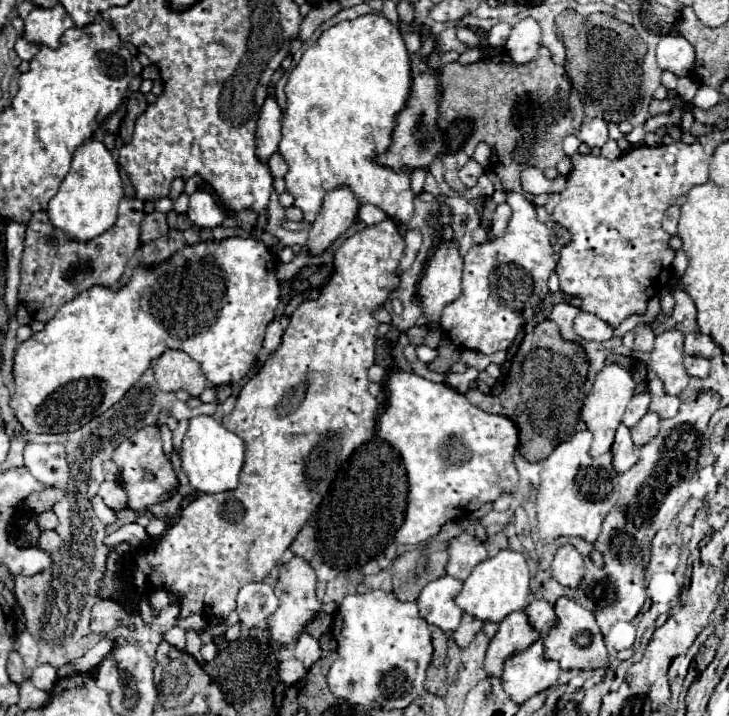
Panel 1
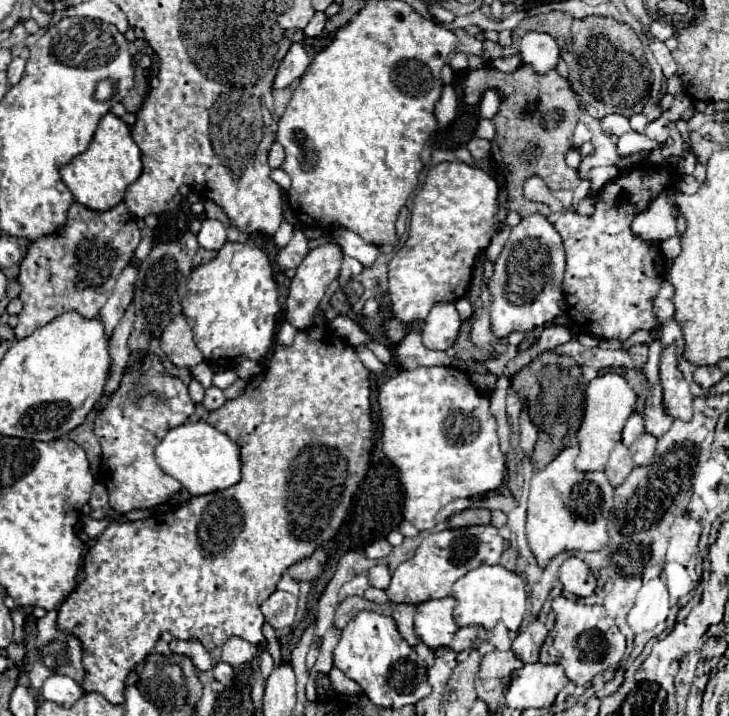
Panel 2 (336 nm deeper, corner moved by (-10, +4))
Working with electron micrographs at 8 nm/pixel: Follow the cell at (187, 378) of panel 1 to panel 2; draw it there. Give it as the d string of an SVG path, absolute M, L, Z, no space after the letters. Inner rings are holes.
M182 314L174 316L170 320L170 324L166 326L166 330L160 338L160 348L164 350L166 358L178 368L194 368L200 362L204 362L204 356L196 348L192 330Z

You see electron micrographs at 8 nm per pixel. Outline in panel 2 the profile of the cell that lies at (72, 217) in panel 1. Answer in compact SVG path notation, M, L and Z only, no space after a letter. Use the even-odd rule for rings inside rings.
M108 112L100 120L98 130L96 130L88 150L82 152L80 156L76 156L72 162L62 166L62 170L60 170L62 182L74 194L76 202L86 206L88 210L98 210L98 212L110 210L116 204L120 204L126 188L132 182L136 182L140 174L142 174L140 150L130 136L130 128L112 112Z

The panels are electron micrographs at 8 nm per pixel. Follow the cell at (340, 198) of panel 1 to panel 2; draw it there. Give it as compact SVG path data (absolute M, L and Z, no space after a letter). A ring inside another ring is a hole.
M322 244L314 250L310 250L306 254L306 258L302 260L302 264L296 270L296 276L290 284L290 296L288 296L288 308L286 308L286 320L298 328L298 330L306 330L308 326L312 326L312 318L314 312L318 308L318 302L322 300L328 284L338 276L340 264L342 264L342 248L338 244Z

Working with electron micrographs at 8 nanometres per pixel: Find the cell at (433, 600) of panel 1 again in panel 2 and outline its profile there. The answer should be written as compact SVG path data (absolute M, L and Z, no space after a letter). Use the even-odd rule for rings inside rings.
M448 596L440 600L426 600L416 606L414 632L432 650L448 646L452 642L458 630L458 624L454 622L454 616L452 616L452 610L456 604L458 604L456 598Z

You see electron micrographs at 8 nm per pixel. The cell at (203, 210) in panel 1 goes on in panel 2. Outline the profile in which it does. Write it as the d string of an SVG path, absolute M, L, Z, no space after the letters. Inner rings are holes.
M204 218L202 228L198 232L198 244L206 250L220 250L226 242L226 230L220 220Z

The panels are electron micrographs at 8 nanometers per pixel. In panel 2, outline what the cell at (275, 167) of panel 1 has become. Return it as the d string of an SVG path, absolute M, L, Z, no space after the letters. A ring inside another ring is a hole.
M274 142L270 148L270 154L268 154L268 164L270 164L270 168L280 168L282 162L284 162L284 148L278 142Z

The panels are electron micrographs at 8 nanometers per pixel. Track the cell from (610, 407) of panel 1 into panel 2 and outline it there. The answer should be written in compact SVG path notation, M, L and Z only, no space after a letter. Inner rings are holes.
M604 374L604 376L596 376L594 380L590 380L590 384L586 388L584 420L578 430L580 454L576 458L576 468L586 470L586 472L604 470L610 450L616 446L616 442L622 436L624 422L634 412L634 404L636 404L636 394L634 394L632 386L626 382L626 378L622 378L618 374Z

